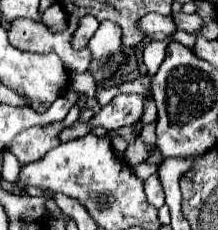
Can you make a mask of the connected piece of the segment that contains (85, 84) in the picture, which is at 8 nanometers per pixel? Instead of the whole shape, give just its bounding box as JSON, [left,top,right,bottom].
[70,72,97,108]

